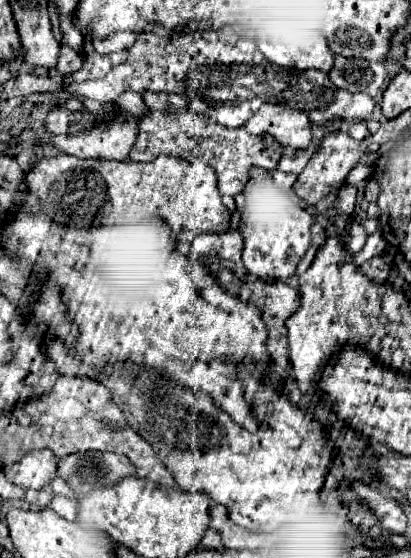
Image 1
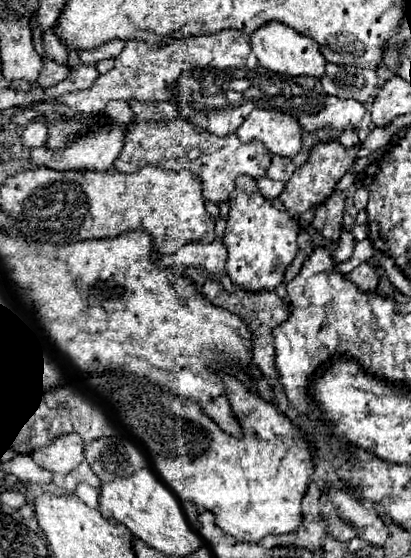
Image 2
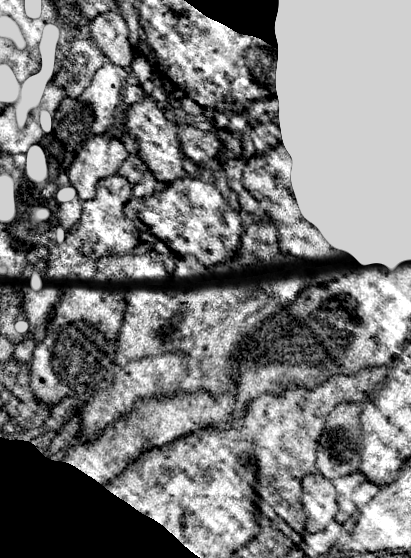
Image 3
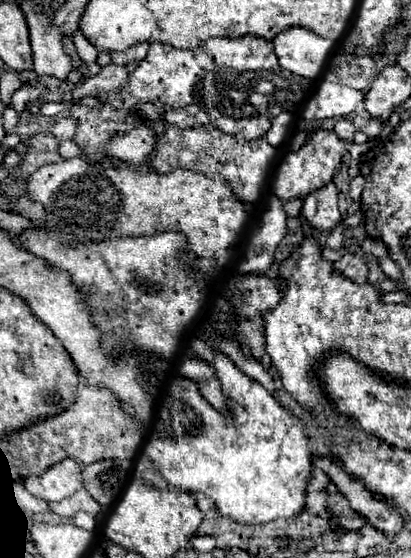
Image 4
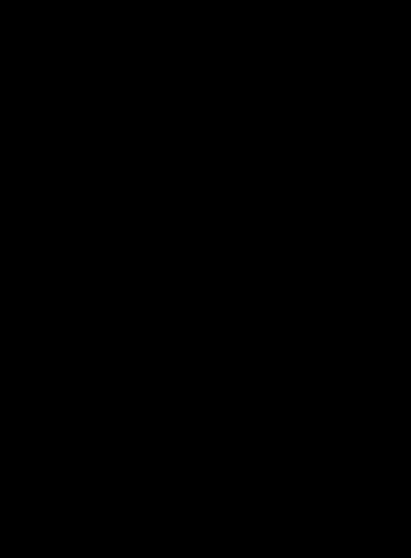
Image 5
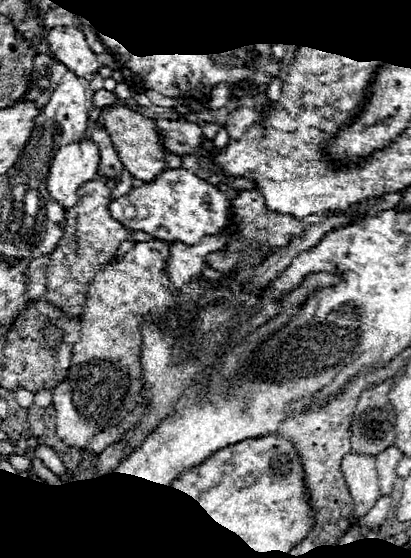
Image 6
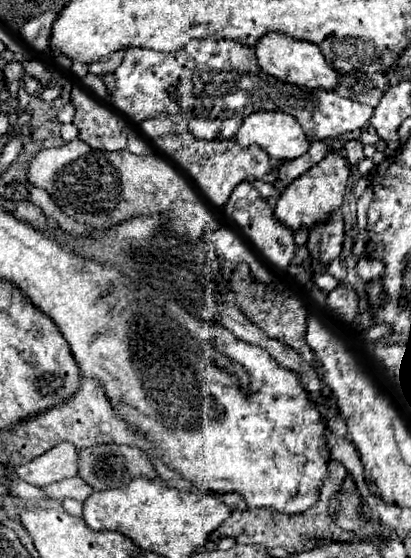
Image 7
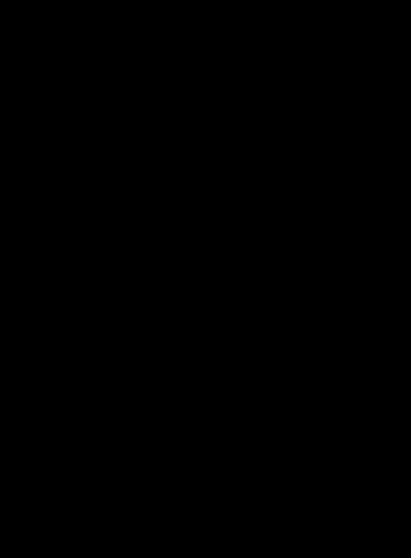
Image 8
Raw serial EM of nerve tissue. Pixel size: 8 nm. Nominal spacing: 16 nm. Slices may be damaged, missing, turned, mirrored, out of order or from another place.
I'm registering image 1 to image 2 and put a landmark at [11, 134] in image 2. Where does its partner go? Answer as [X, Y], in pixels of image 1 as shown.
[34, 120]

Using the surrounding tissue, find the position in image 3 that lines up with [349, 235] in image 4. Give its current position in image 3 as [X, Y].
[235, 130]

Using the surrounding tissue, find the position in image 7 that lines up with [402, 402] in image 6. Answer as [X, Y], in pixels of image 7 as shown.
[133, 490]

